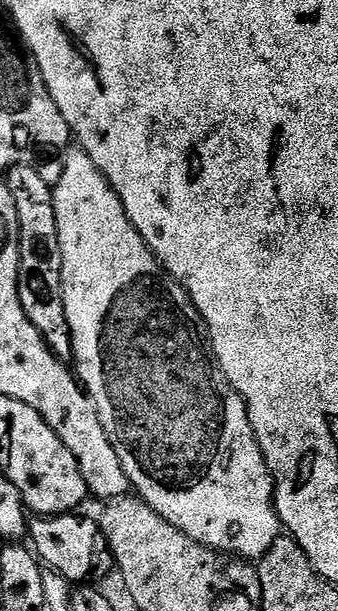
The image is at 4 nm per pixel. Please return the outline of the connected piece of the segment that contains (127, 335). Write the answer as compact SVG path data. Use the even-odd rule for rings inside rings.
M66 149L63 157L65 163L61 166L61 175L57 182L55 178L53 199L55 220L59 220L59 248L63 256L63 308L67 312L67 324L71 328L76 377L99 412L99 420L115 448L115 456L119 456L119 464L123 464L123 472L127 472L130 487L152 510L159 512L163 520L167 520L199 544L238 558L260 560L271 548L271 544L282 537L283 527L277 519L277 509L273 506L273 477L257 443L245 401L239 396L239 392L233 390L233 385L225 379L225 373L211 357L203 341L203 319L191 296L172 276L165 273L161 262L151 252L143 236L139 236L139 232L131 224L119 196L111 188L103 172L95 168L91 156L87 156L83 149Z

